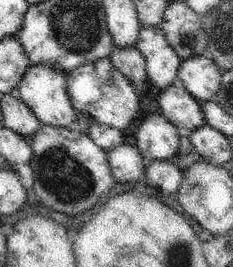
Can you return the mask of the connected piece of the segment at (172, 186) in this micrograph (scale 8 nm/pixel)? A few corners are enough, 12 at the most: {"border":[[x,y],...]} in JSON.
{"border":[[169,160],[147,162],[153,188],[173,196],[182,170]]}

